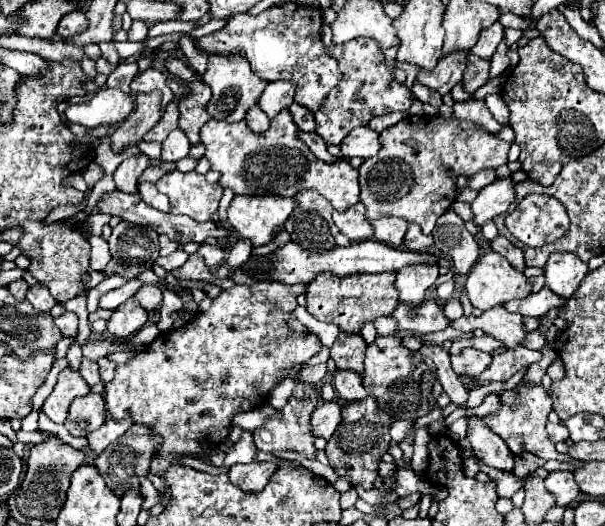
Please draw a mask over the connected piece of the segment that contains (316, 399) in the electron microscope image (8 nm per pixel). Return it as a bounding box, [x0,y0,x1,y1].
[253,378,323,458]

